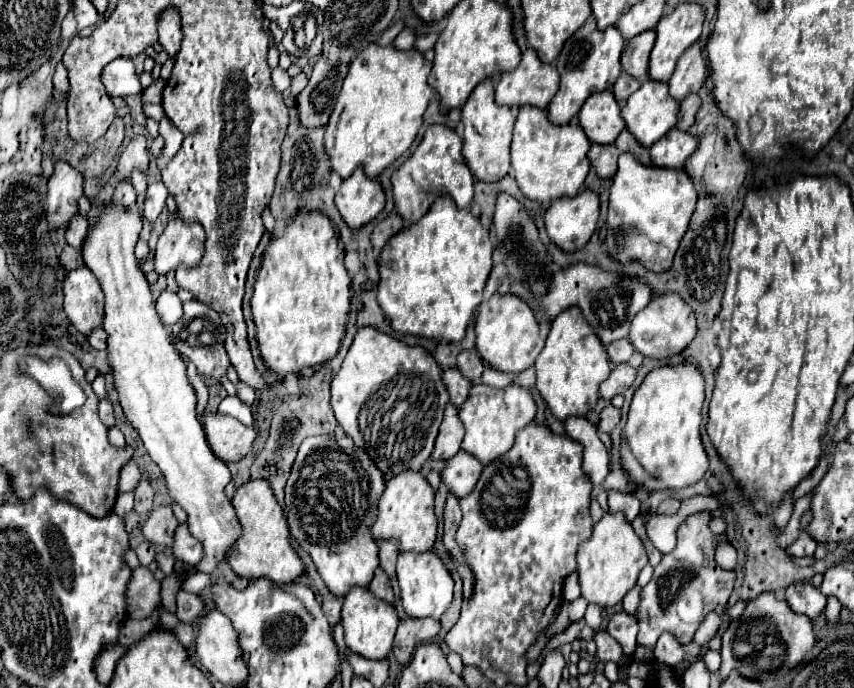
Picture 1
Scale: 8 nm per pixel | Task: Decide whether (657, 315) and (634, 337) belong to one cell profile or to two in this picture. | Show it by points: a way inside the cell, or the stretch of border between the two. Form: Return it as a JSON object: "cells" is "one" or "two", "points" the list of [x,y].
{"cells":"one","points":[[643,324]]}

